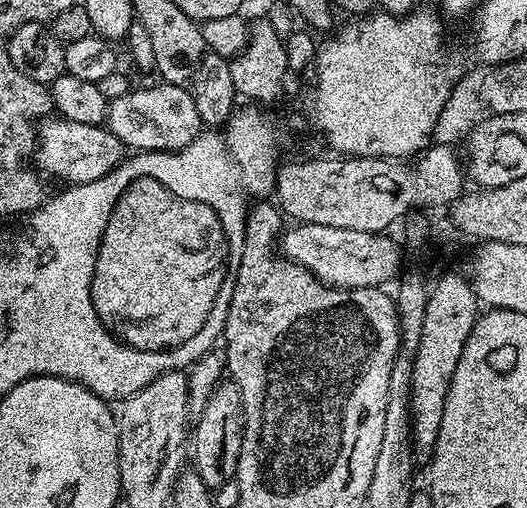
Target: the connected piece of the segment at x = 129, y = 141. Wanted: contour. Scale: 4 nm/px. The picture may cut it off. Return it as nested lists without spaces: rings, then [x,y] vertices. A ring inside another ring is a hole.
[[[156,82],[147,88],[133,88],[124,96],[110,99],[107,107],[106,129],[111,130],[124,147],[145,150],[176,151],[190,146],[202,133],[203,125],[193,98],[183,88],[168,82]]]

